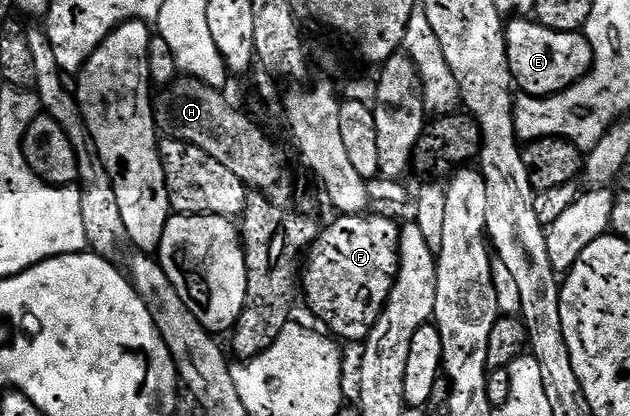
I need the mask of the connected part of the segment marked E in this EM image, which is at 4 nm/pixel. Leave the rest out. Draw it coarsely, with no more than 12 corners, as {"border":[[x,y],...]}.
{"border":[[506,24],[514,86],[546,97],[595,64],[586,35]]}

